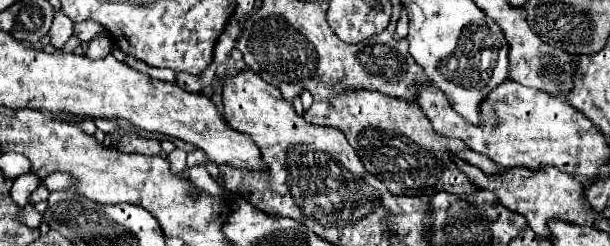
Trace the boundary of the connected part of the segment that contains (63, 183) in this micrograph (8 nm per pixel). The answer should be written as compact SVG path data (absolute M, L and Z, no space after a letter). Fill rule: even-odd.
M51 173L43 179L43 187L47 187L49 191L63 191L71 187L71 177L67 173Z

